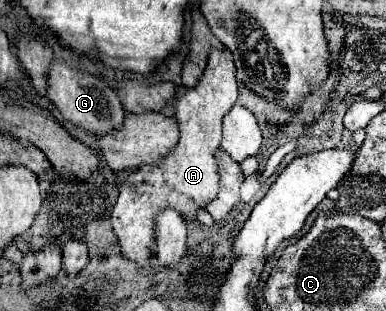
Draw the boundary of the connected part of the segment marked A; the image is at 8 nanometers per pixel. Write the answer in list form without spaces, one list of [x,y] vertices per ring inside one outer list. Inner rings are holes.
[[[212,49],[208,53],[206,69],[204,69],[202,77],[198,79],[198,83],[194,87],[188,87],[184,91],[184,95],[180,99],[176,99],[176,103],[174,103],[174,119],[178,121],[178,129],[180,129],[180,139],[178,139],[174,151],[170,151],[170,155],[162,157],[162,161],[158,165],[138,167],[120,187],[120,195],[112,209],[110,221],[112,221],[114,233],[118,237],[118,243],[120,243],[126,259],[132,259],[132,261],[144,265],[148,261],[148,257],[152,255],[152,245],[154,245],[152,225],[154,225],[154,215],[158,213],[158,209],[170,205],[170,207],[178,209],[184,219],[196,219],[198,207],[204,207],[210,199],[216,197],[218,165],[214,159],[214,151],[220,147],[220,139],[222,139],[222,117],[224,117],[224,113],[228,113],[232,109],[232,105],[236,103],[236,97],[238,97],[238,81],[236,81],[236,65],[234,65],[232,53],[228,49]]]

